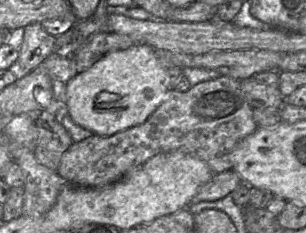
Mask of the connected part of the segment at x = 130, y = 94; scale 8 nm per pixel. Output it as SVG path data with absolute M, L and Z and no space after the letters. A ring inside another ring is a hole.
M139 43L106 54L91 68L71 78L66 83L67 115L94 135L112 136L144 123L169 90L167 69L159 60L156 49Z

